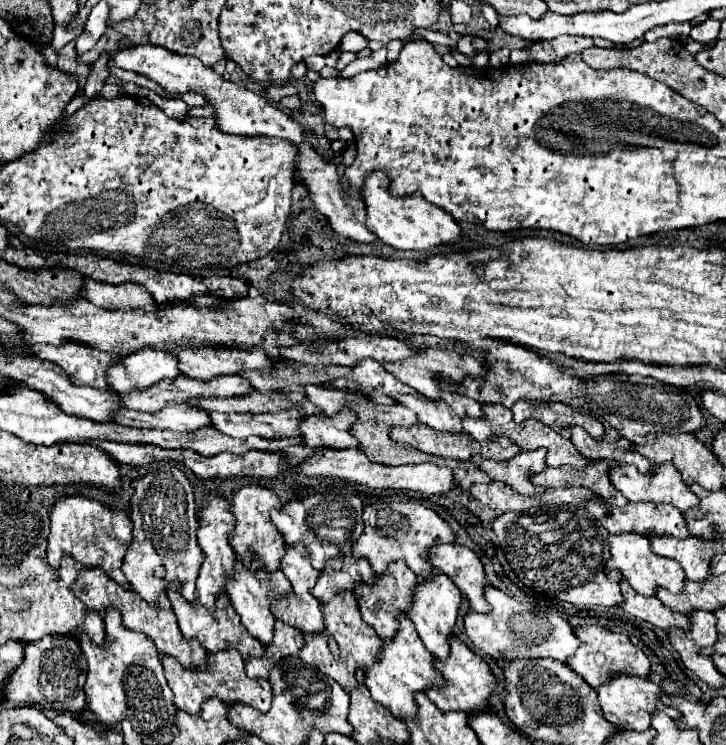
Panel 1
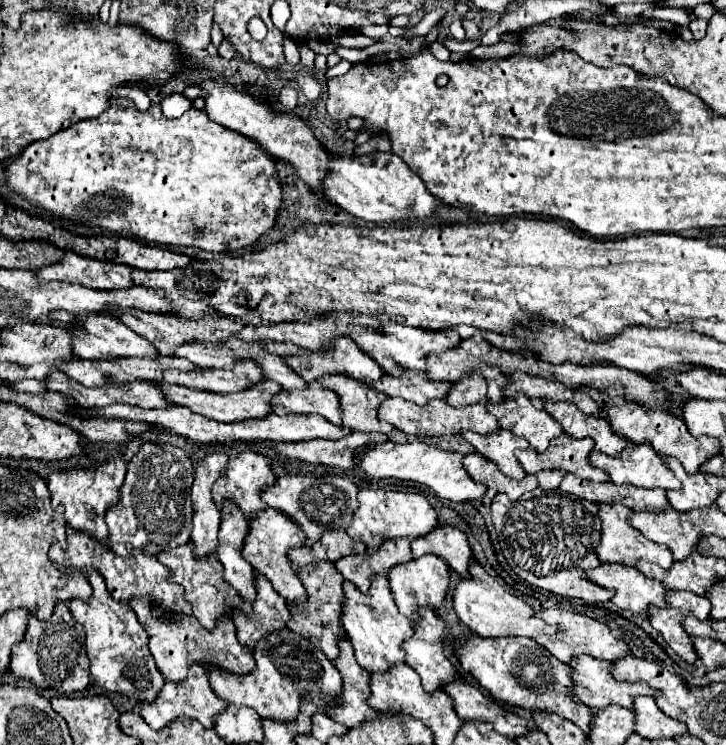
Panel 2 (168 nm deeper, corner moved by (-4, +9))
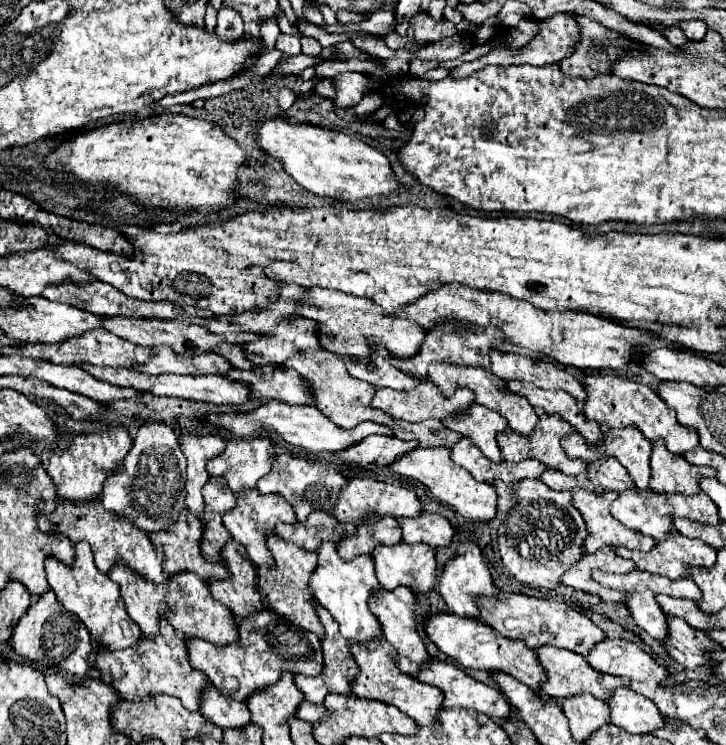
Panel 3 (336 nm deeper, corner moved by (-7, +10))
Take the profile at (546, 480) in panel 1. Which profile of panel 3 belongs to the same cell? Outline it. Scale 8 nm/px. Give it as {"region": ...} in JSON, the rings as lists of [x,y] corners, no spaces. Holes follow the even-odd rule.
{"region":[[[541,415],[537,429],[529,437],[531,453],[537,461],[545,463],[549,469],[557,469],[567,475],[579,475],[585,473],[587,465],[583,461],[573,461],[565,455],[561,447],[561,439],[567,435],[577,433],[573,425],[563,421],[555,415]]]}

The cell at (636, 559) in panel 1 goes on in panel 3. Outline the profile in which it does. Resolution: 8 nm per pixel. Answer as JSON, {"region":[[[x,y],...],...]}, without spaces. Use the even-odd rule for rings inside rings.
{"region":[[[573,489],[573,503],[581,511],[591,537],[585,541],[587,553],[595,553],[595,549],[601,549],[601,545],[609,547],[627,547],[627,549],[637,549],[643,553],[649,553],[657,541],[653,537],[645,537],[637,531],[625,529],[611,513],[611,503],[619,495],[613,491],[607,493],[593,493],[593,491],[583,491],[583,489]]]}

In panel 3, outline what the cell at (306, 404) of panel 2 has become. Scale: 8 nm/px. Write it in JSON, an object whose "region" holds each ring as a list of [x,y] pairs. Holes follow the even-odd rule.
{"region":[[[269,365],[253,371],[231,369],[225,377],[235,381],[247,381],[251,385],[253,399],[275,399],[287,405],[313,405],[309,397],[309,385],[293,373],[293,369],[273,369]]]}

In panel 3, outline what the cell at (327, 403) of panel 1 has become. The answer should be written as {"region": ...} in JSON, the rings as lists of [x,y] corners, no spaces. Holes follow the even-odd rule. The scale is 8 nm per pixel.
{"region":[[[223,343],[215,349],[221,357],[229,359],[233,363],[233,367],[237,369],[255,369],[255,365],[249,361],[249,357],[245,357],[245,351],[241,345],[229,345],[229,343]]]}

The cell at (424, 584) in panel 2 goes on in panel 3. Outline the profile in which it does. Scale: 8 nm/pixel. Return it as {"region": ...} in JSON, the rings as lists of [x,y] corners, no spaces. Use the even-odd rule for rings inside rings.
{"region":[[[391,545],[391,547],[377,547],[373,551],[373,561],[375,561],[375,571],[377,579],[383,589],[393,591],[397,587],[409,587],[413,593],[429,593],[435,587],[437,579],[437,561],[435,561],[435,551],[429,545]]]}

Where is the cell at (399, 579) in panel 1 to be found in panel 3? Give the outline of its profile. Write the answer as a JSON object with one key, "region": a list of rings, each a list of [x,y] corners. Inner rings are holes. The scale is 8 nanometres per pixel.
{"region":[[[393,517],[369,519],[365,525],[357,529],[355,537],[347,537],[337,545],[337,553],[341,559],[351,561],[351,557],[373,553],[377,545],[397,545],[401,543],[401,525]]]}

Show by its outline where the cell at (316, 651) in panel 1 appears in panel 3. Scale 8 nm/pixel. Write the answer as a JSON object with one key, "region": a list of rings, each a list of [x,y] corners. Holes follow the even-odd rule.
{"region":[[[271,535],[267,539],[267,547],[275,557],[277,567],[275,569],[257,567],[259,593],[265,601],[265,605],[269,605],[269,609],[277,611],[279,615],[287,617],[293,625],[297,625],[305,631],[313,631],[319,637],[323,637],[321,621],[315,611],[315,597],[313,597],[313,593],[309,593],[309,577],[313,575],[313,569],[317,569],[317,553],[307,553],[305,549],[301,549],[297,545],[289,545],[285,541],[281,541],[277,535]]]}

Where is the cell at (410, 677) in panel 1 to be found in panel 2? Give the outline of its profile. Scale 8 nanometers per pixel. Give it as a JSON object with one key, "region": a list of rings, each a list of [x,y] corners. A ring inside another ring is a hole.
{"region":[[[376,574],[366,594],[362,594],[350,580],[344,580],[344,604],[340,622],[342,628],[354,648],[354,656],[358,664],[368,672],[384,672],[390,666],[404,662],[404,654],[400,644],[412,634],[412,622],[398,612],[394,606],[394,598],[388,588],[388,578],[384,574]]]}

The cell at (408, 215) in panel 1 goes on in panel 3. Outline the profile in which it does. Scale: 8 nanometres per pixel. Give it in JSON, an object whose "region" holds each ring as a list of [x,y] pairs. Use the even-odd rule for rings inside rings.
{"region":[[[265,119],[261,129],[257,129],[257,141],[261,149],[285,165],[285,171],[301,187],[319,197],[363,201],[379,195],[391,195],[401,189],[385,153],[345,133],[317,125],[293,125],[285,119]]]}

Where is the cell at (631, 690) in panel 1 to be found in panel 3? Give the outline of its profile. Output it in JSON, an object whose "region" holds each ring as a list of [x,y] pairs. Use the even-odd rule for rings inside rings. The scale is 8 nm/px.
{"region":[[[539,647],[537,649],[539,661],[541,665],[547,669],[549,673],[549,681],[541,687],[543,693],[561,699],[561,697],[575,697],[581,693],[589,693],[601,701],[607,701],[607,697],[613,695],[613,689],[617,687],[628,687],[630,679],[627,677],[615,677],[615,675],[605,675],[605,673],[597,673],[581,655],[573,653],[573,651],[563,651],[563,649],[555,649],[555,647]]]}

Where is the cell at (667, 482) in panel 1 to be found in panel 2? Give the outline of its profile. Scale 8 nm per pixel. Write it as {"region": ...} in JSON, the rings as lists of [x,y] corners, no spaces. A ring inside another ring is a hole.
{"region":[[[628,444],[620,456],[590,452],[590,464],[604,470],[614,484],[634,484],[642,488],[678,488],[680,482],[664,466],[650,444]]]}

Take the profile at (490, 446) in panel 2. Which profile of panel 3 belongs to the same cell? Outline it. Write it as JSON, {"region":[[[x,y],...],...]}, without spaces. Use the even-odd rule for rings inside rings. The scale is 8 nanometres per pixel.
{"region":[[[473,405],[467,413],[459,413],[455,417],[449,417],[445,425],[463,437],[469,437],[487,459],[491,461],[503,461],[499,445],[497,445],[497,433],[503,433],[509,429],[505,423],[505,417],[499,413],[485,409],[483,405]]]}

